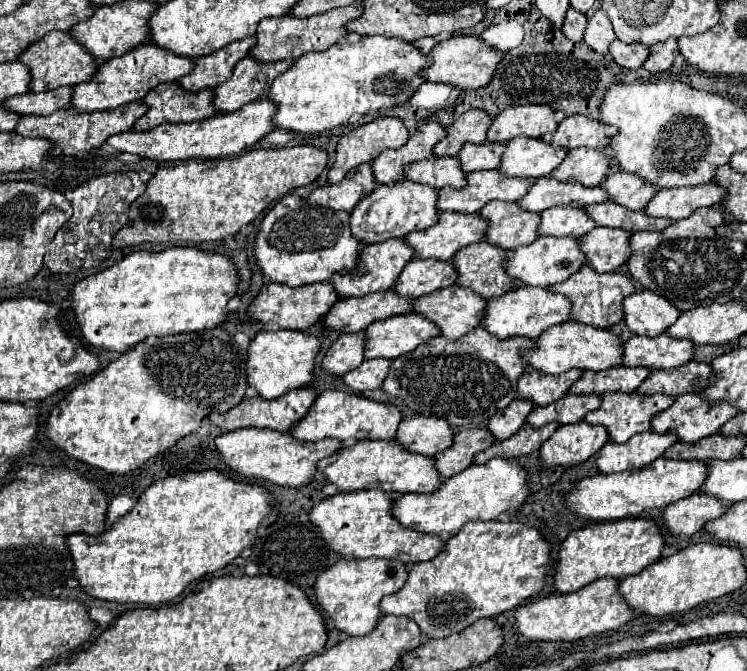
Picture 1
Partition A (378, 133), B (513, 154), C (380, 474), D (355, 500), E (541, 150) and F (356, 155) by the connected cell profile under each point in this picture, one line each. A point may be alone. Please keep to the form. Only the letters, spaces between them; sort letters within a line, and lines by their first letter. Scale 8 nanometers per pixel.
A F
B E
C
D

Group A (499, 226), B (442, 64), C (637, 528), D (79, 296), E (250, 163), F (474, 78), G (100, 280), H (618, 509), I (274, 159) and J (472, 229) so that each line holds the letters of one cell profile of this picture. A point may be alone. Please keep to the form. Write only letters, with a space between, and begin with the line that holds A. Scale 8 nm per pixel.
A
B F
C
D G
E I
H
J

